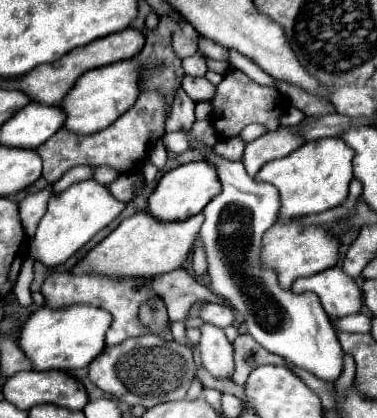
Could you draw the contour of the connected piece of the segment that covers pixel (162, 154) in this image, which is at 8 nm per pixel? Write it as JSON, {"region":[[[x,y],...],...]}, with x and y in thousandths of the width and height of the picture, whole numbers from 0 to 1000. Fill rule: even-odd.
{"region":[[[406,330],[406,354],[395,364],[395,383],[411,392],[416,407],[427,407],[438,397],[438,388],[443,388],[443,359],[432,354],[427,330]]]}

